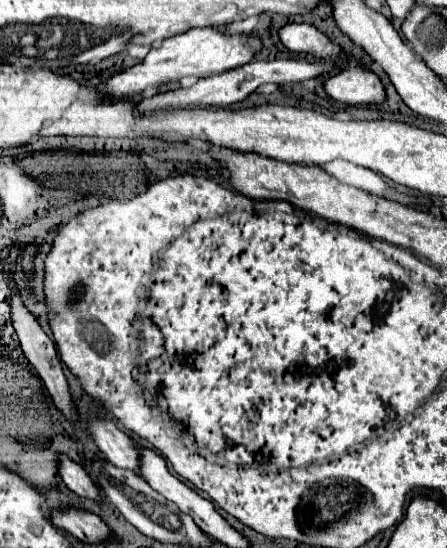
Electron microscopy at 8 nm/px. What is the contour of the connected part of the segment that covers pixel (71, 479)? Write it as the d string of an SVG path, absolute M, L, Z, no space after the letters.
M58 453L58 471L62 481L68 485L68 489L78 493L80 497L98 499L98 487L92 483L86 471L76 461L72 461L66 453Z

